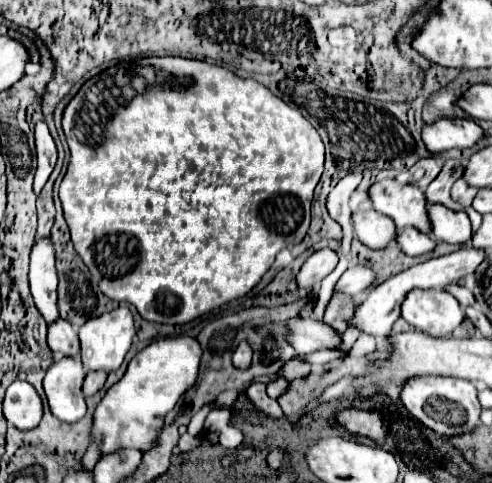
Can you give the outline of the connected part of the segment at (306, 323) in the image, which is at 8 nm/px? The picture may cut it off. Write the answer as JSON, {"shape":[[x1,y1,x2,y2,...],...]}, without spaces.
{"shape":[[292,319,286,325,286,339,298,355,308,355,320,349,336,349,342,345,342,333,324,323,322,319]]}

